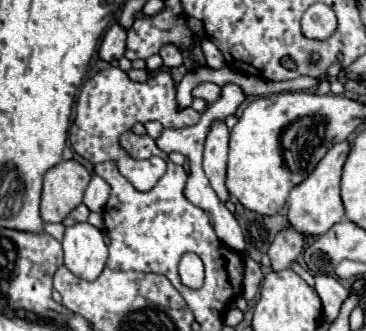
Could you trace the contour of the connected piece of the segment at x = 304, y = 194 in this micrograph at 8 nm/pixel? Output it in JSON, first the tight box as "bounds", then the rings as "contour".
{"bounds":[288,141,350,235],"contour":[[[348,141],[334,143],[328,149],[328,153],[324,155],[324,159],[320,159],[320,163],[308,175],[308,179],[304,179],[296,187],[292,187],[290,197],[288,197],[288,219],[290,219],[292,227],[296,227],[300,233],[322,235],[334,223],[340,223],[344,219],[344,205],[340,199],[340,173],[342,173],[348,153],[350,153]]]}

